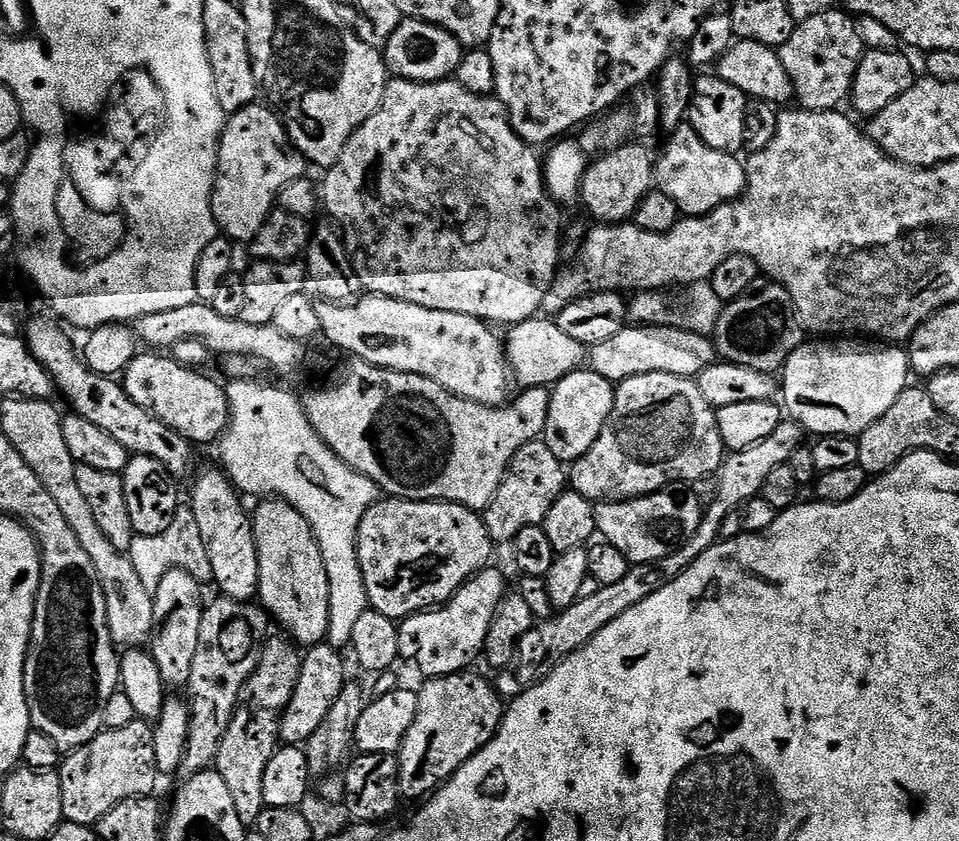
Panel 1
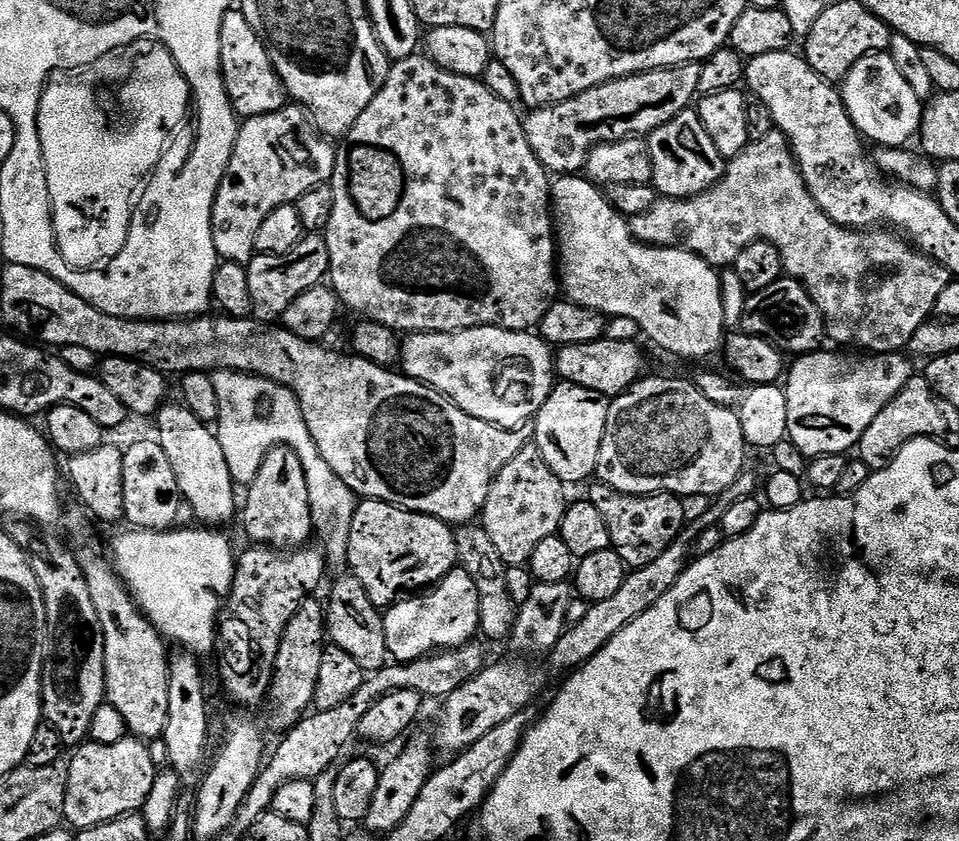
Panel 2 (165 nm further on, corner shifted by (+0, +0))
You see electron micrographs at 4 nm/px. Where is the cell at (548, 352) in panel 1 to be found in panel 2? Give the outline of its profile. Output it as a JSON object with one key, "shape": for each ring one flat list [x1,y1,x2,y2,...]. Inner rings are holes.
{"shape":[[601,338,585,344,566,344,555,353,556,375,565,384,586,386,609,398,622,395,625,390,645,375,644,356,636,340,618,342]]}

